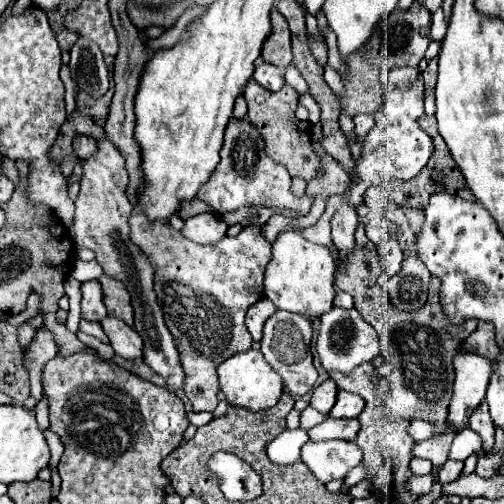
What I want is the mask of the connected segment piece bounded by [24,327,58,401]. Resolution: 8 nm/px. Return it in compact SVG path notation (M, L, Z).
M40 327L34 335L34 339L28 343L24 351L24 363L30 373L30 383L32 383L32 395L36 401L42 397L42 369L44 365L56 355L56 341L54 335L46 329Z

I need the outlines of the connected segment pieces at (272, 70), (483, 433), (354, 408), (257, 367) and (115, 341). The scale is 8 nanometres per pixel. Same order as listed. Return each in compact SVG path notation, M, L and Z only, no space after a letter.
M262 63L256 67L254 75L252 75L262 87L266 87L268 91L280 91L284 85L284 69L270 65L270 63Z
M482 401L478 405L478 409L475 409L470 417L470 423L468 423L470 429L474 429L478 435L482 438L484 451L486 453L492 453L492 446L494 445L495 427L492 423L489 413L489 406L486 401Z
M338 391L338 397L336 397L336 405L332 407L330 411L330 417L358 417L364 409L364 399L354 395L354 393L348 393L348 391Z
M258 349L236 353L228 357L224 363L220 363L218 379L220 379L220 389L226 393L226 401L230 405L238 405L246 409L270 409L272 405L278 403L284 389L280 375L272 369L272 365L264 361L264 355Z
M104 317L104 321L100 321L106 337L110 339L110 345L114 347L116 355L126 357L126 359L136 359L142 357L142 339L140 335L128 327L124 321L116 319L116 317Z

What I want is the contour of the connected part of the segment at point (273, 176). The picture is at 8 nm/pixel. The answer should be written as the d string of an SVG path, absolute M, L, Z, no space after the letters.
M248 117L242 119L230 119L226 125L224 135L224 147L220 153L220 163L210 175L210 181L206 181L196 199L208 203L212 207L212 213L224 215L230 211L236 211L244 205L264 205L272 209L290 209L294 213L306 215L312 207L312 197L296 197L292 193L292 177L290 173L274 163L266 151L264 151L264 139L260 139L258 129L248 121Z

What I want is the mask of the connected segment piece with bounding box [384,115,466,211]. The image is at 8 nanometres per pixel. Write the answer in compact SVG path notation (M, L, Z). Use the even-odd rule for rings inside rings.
M426 115L426 117L420 117L420 127L424 131L430 133L432 141L434 141L434 153L428 161L428 165L409 181L403 181L398 179L393 179L388 183L384 183L384 187L388 194L388 199L396 201L400 207L408 207L408 209L426 209L426 203L428 203L428 197L432 197L432 193L440 193L440 191L454 191L456 189L464 189L466 187L466 181L464 181L464 175L460 173L456 161L452 159L444 139L440 137L438 133L438 125L436 125L436 117L434 115Z

